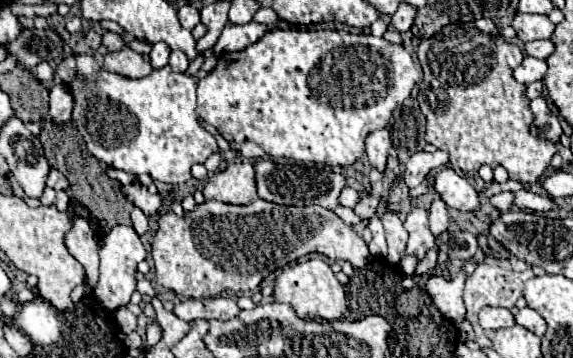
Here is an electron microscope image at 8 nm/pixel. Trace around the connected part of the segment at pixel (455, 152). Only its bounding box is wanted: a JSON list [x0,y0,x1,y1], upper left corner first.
[417,19,557,198]

